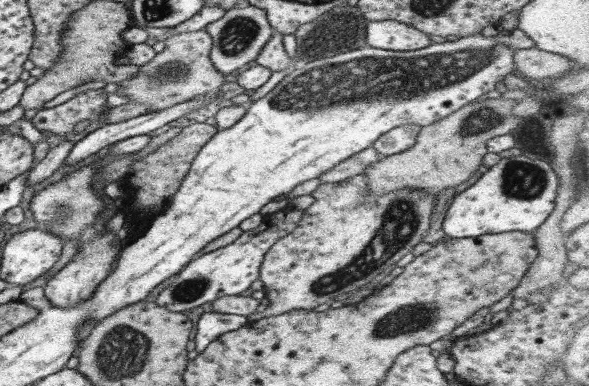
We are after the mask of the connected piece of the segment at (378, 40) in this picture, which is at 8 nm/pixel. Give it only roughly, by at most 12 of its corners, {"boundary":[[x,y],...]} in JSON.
{"boundary":[[396,20],[368,21],[368,47],[418,50],[426,33]]}

